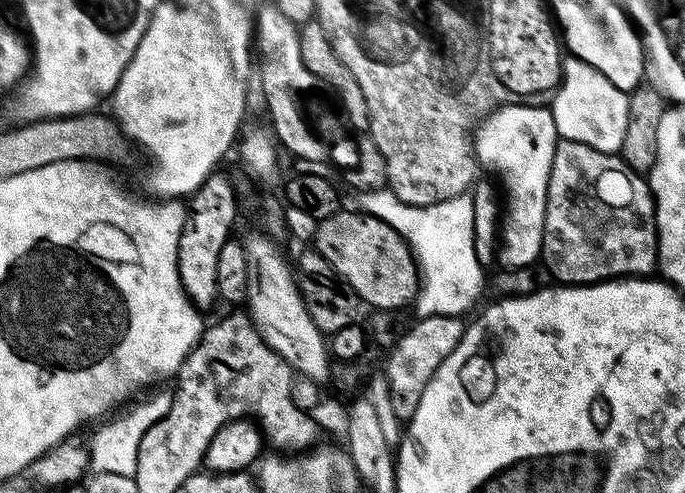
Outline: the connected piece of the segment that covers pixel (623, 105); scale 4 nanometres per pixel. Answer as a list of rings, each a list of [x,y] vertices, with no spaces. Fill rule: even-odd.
[[[568,58],[562,64],[562,79],[552,98],[550,111],[559,139],[582,142],[599,152],[619,153],[622,138],[626,138],[629,93],[618,90],[606,74],[594,70],[594,66],[586,62]]]

